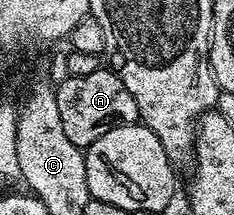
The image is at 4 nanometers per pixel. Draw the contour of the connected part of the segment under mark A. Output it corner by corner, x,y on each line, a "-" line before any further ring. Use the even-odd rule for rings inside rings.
101,68
90,72
90,76
69,76
55,87
58,113
62,119
62,129
70,144
87,148
98,136
119,126
134,126
140,122
138,104
130,96
126,84
111,68

